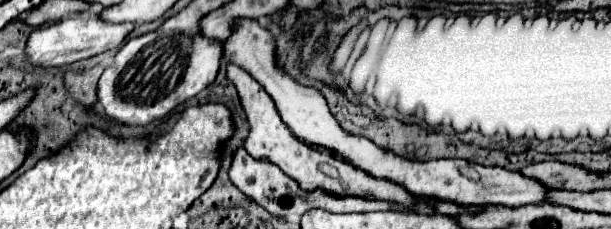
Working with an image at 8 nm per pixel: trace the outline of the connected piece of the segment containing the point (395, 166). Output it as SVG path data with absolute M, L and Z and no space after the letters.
M240 18L236 22L236 30L232 30L232 38L222 42L222 60L226 64L236 64L244 68L254 80L258 80L264 90L272 96L282 120L286 126L304 140L306 144L320 144L336 154L340 154L344 160L352 162L354 166L366 170L368 174L376 178L388 178L392 182L402 184L410 194L414 196L434 196L440 200L452 200L456 204L468 206L468 204L504 204L504 206L524 206L524 204L546 204L546 196L550 190L544 190L540 182L532 182L532 178L524 178L520 172L508 172L504 168L494 168L494 166L482 166L482 164L472 164L466 160L430 160L430 162L412 162L404 160L392 152L386 152L378 148L374 142L368 138L352 136L344 132L334 116L330 114L324 96L314 90L306 88L298 82L294 82L288 74L276 68L274 62L274 38L268 30L264 30L258 22L252 22L250 18Z

